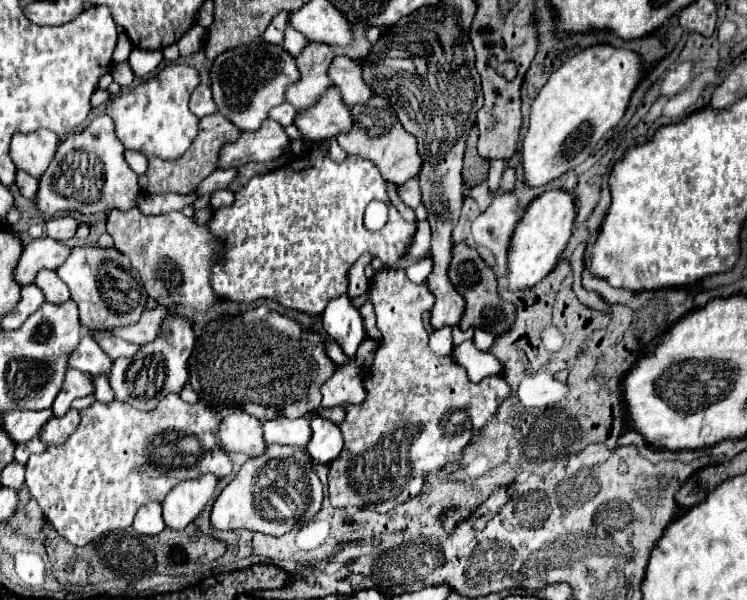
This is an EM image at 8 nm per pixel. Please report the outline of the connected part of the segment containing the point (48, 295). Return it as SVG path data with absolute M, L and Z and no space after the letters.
M47 269L39 271L37 277L35 277L35 285L43 291L43 295L45 295L45 299L47 299L49 303L59 305L59 303L63 303L63 301L69 299L69 289L67 289L67 285L55 275L55 271L47 271Z

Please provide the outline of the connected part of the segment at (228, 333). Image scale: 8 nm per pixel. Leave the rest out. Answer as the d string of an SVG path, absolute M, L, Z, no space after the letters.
M263 303L261 307L245 313L227 313L205 323L189 357L189 383L199 395L199 401L215 411L227 407L241 409L261 421L275 415L305 417L321 405L319 387L327 381L327 377L331 377L333 369L335 363L327 357L325 345L321 345L321 335L313 329L303 329L295 319L289 319L285 315L285 307L279 303Z

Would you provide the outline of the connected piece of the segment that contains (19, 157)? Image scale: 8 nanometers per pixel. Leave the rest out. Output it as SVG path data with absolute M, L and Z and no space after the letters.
M41 129L29 135L13 135L9 147L11 161L17 169L23 169L39 179L39 175L43 175L43 171L47 169L51 155L55 155L57 143L59 137L49 129Z

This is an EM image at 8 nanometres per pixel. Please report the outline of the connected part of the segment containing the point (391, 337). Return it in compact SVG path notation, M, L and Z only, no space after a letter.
M385 269L371 279L371 291L365 297L373 301L379 317L381 345L375 351L373 365L363 371L363 387L367 397L359 403L345 403L345 419L339 423L345 445L337 459L329 463L329 499L333 507L361 507L379 513L391 511L395 505L413 499L423 485L423 479L431 471L439 471L445 463L461 459L461 451L477 435L485 421L497 413L499 403L511 395L507 381L501 375L485 377L479 383L471 383L463 365L451 355L439 357L427 345L427 333L423 329L421 315L433 305L433 295L427 285L415 285L407 279L405 271Z

